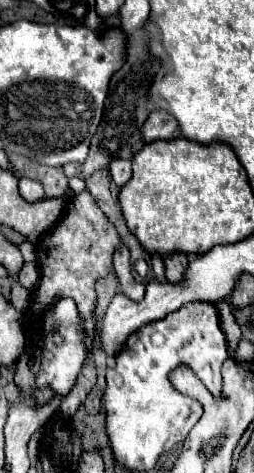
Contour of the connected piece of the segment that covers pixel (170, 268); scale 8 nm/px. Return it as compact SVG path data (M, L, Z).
M169 253L163 257L163 265L165 265L165 277L167 281L181 281L181 275L185 273L185 267L187 267L187 261L189 257L185 253Z

